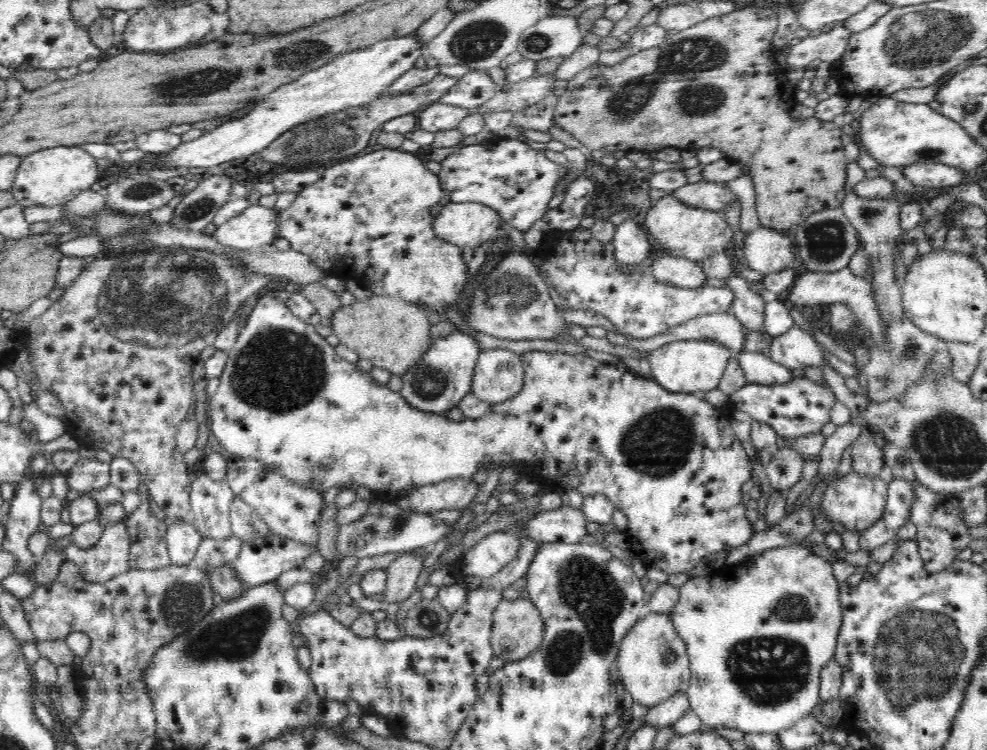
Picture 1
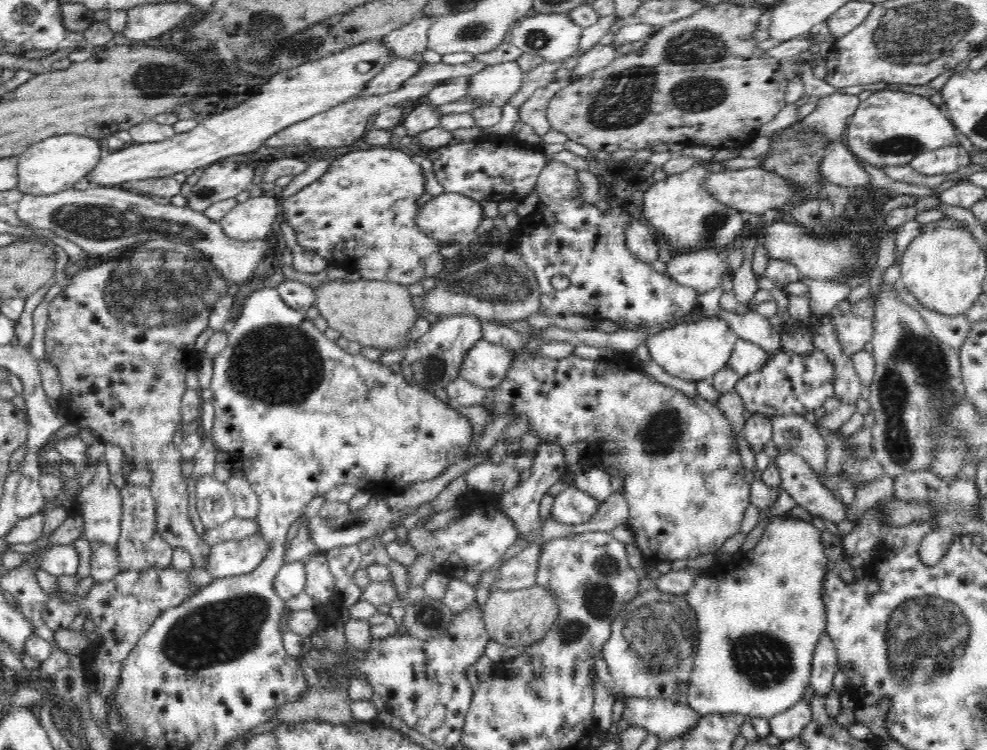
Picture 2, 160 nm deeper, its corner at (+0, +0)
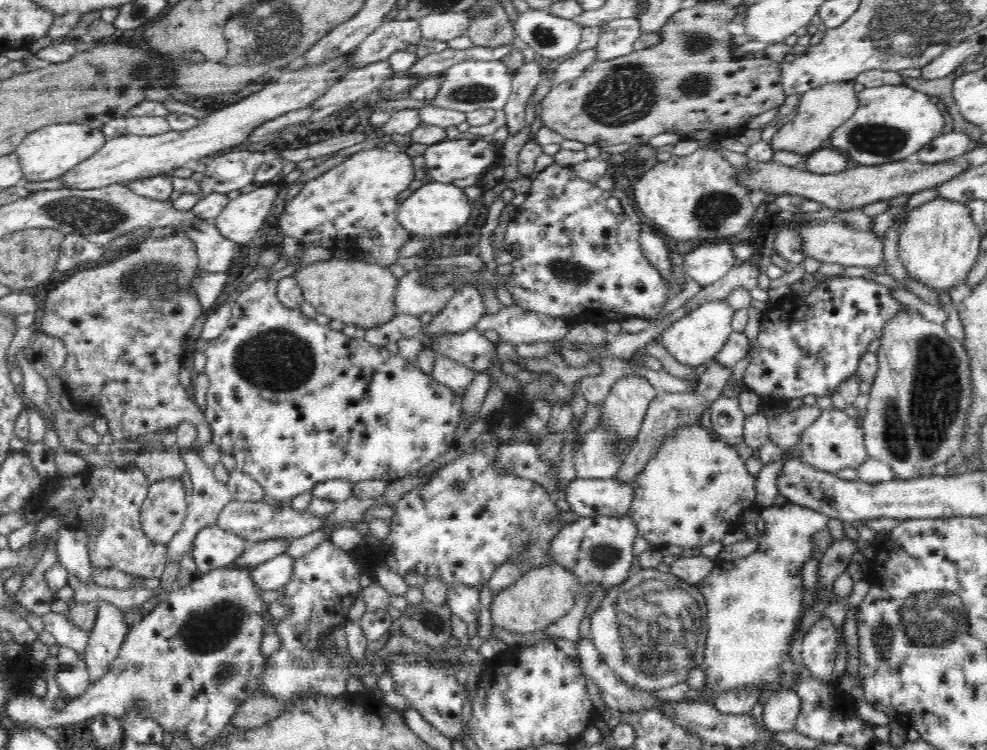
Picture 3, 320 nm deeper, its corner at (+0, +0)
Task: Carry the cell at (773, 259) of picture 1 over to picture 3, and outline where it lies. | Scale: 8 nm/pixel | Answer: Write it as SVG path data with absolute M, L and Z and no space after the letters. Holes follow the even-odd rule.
M836 220L807 221L800 228L800 237L804 243L804 257L814 257L820 264L836 262L844 266L874 267L884 265L883 244L876 233L858 230Z

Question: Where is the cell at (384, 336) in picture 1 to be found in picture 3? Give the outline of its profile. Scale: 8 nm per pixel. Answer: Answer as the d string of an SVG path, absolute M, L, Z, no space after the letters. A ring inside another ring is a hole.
M336 258L313 263L293 273L301 286L305 302L310 303L317 314L325 314L331 320L354 324L369 329L383 325L395 317L397 278L389 268L370 263L366 259Z

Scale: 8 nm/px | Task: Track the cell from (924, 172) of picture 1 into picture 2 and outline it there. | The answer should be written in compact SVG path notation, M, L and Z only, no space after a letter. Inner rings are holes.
M956 143L938 148L932 152L921 152L910 162L912 168L920 174L950 174L960 167L970 165L970 156L965 148Z

